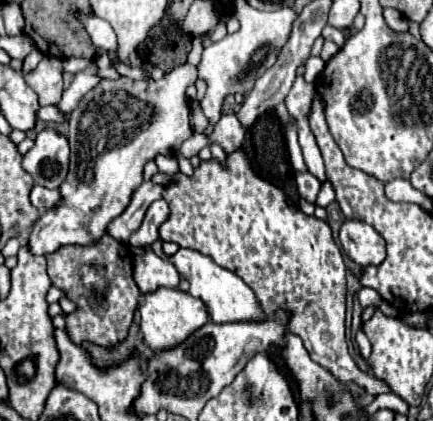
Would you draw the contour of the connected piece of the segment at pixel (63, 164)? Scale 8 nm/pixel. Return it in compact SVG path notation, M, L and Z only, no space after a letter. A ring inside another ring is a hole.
M53 129L37 135L33 149L23 157L23 169L35 179L37 185L59 189L69 171L69 143Z

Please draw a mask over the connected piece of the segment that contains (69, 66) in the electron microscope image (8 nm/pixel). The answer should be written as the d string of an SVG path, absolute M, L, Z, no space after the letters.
M68 58L63 60L63 70L67 73L79 73L81 69L85 69L89 63L93 63L92 60L87 60L83 58Z

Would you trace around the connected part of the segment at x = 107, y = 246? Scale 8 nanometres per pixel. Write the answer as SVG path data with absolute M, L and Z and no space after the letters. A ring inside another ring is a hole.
M107 235L91 249L69 245L67 249L59 249L59 253L51 253L47 265L53 285L63 289L67 297L79 305L79 311L67 315L67 331L75 343L93 341L109 345L127 337L141 291L133 281L131 253L123 243Z

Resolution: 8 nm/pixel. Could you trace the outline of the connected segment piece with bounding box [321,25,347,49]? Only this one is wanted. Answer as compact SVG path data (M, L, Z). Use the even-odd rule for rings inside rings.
M327 25L325 29L323 29L323 33L321 33L325 39L329 39L329 41L333 41L333 43L337 43L337 47L341 49L343 45L345 45L345 35L339 31L339 29L335 29L335 27L331 27L331 25Z

